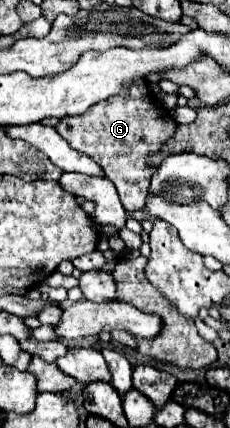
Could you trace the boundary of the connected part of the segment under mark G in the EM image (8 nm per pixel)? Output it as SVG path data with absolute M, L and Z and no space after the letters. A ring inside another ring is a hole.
M138 80L138 84L130 84L122 96L110 96L110 100L88 108L82 116L62 118L56 126L60 136L70 142L70 146L100 164L106 176L118 188L122 206L126 210L142 210L144 200L148 196L150 176L154 168L148 166L150 156L162 152L164 144L174 136L178 124L174 122L170 112L164 112L162 104L150 92L148 82Z

